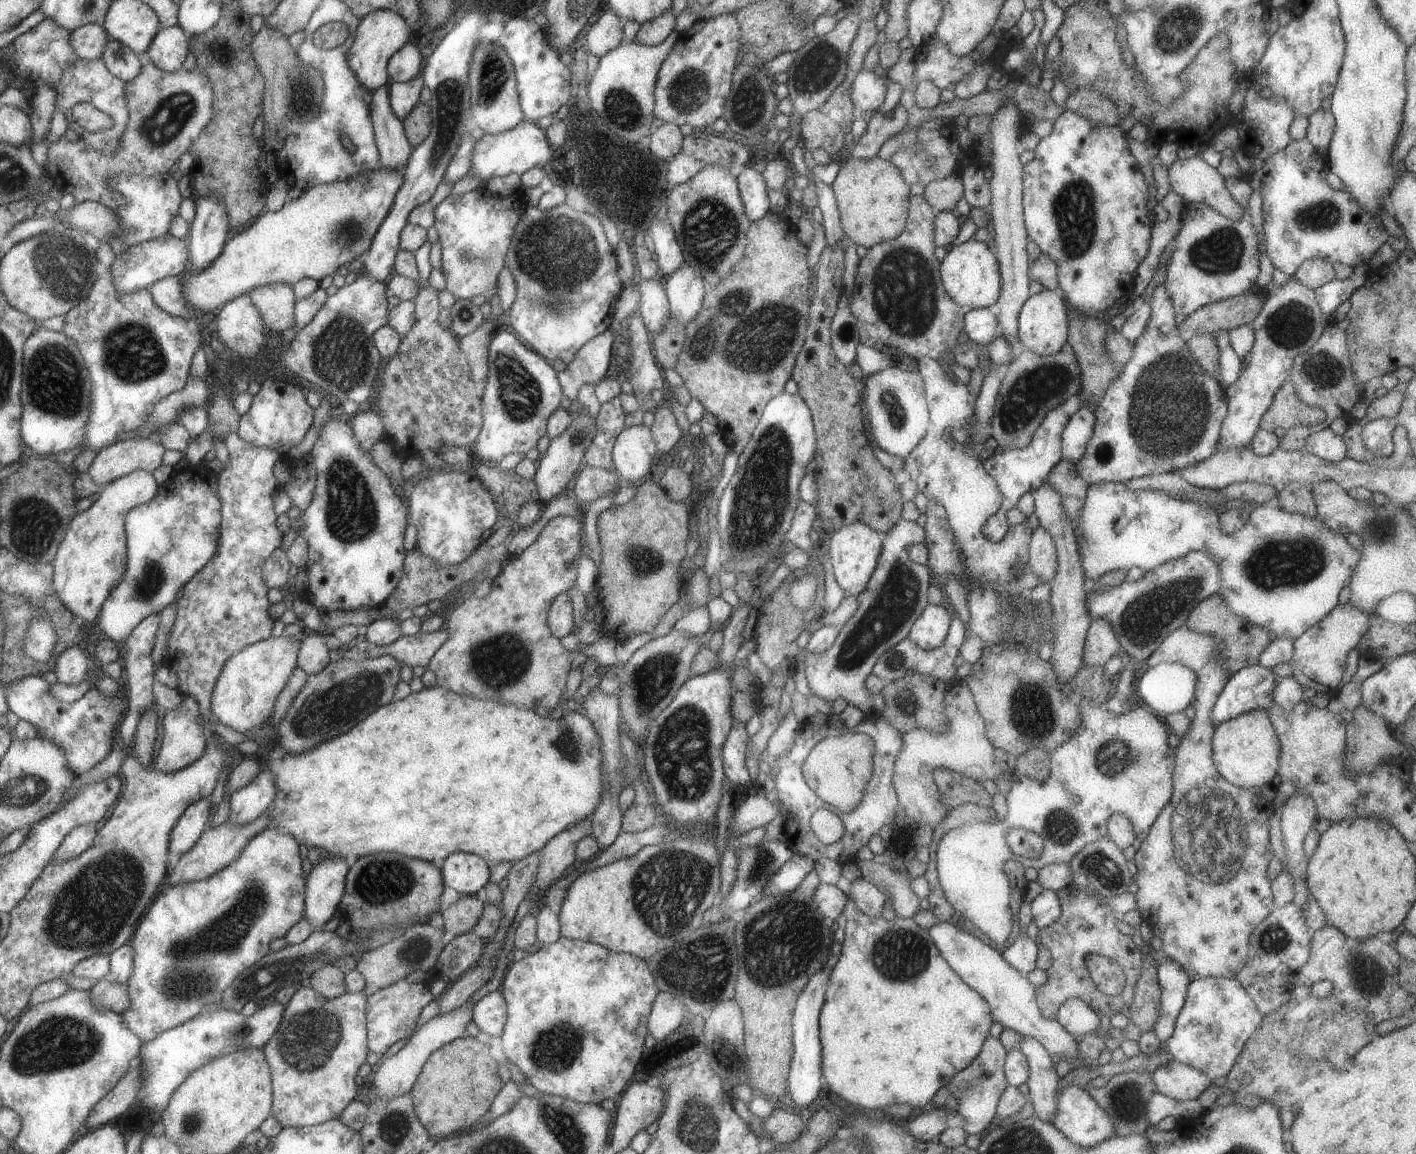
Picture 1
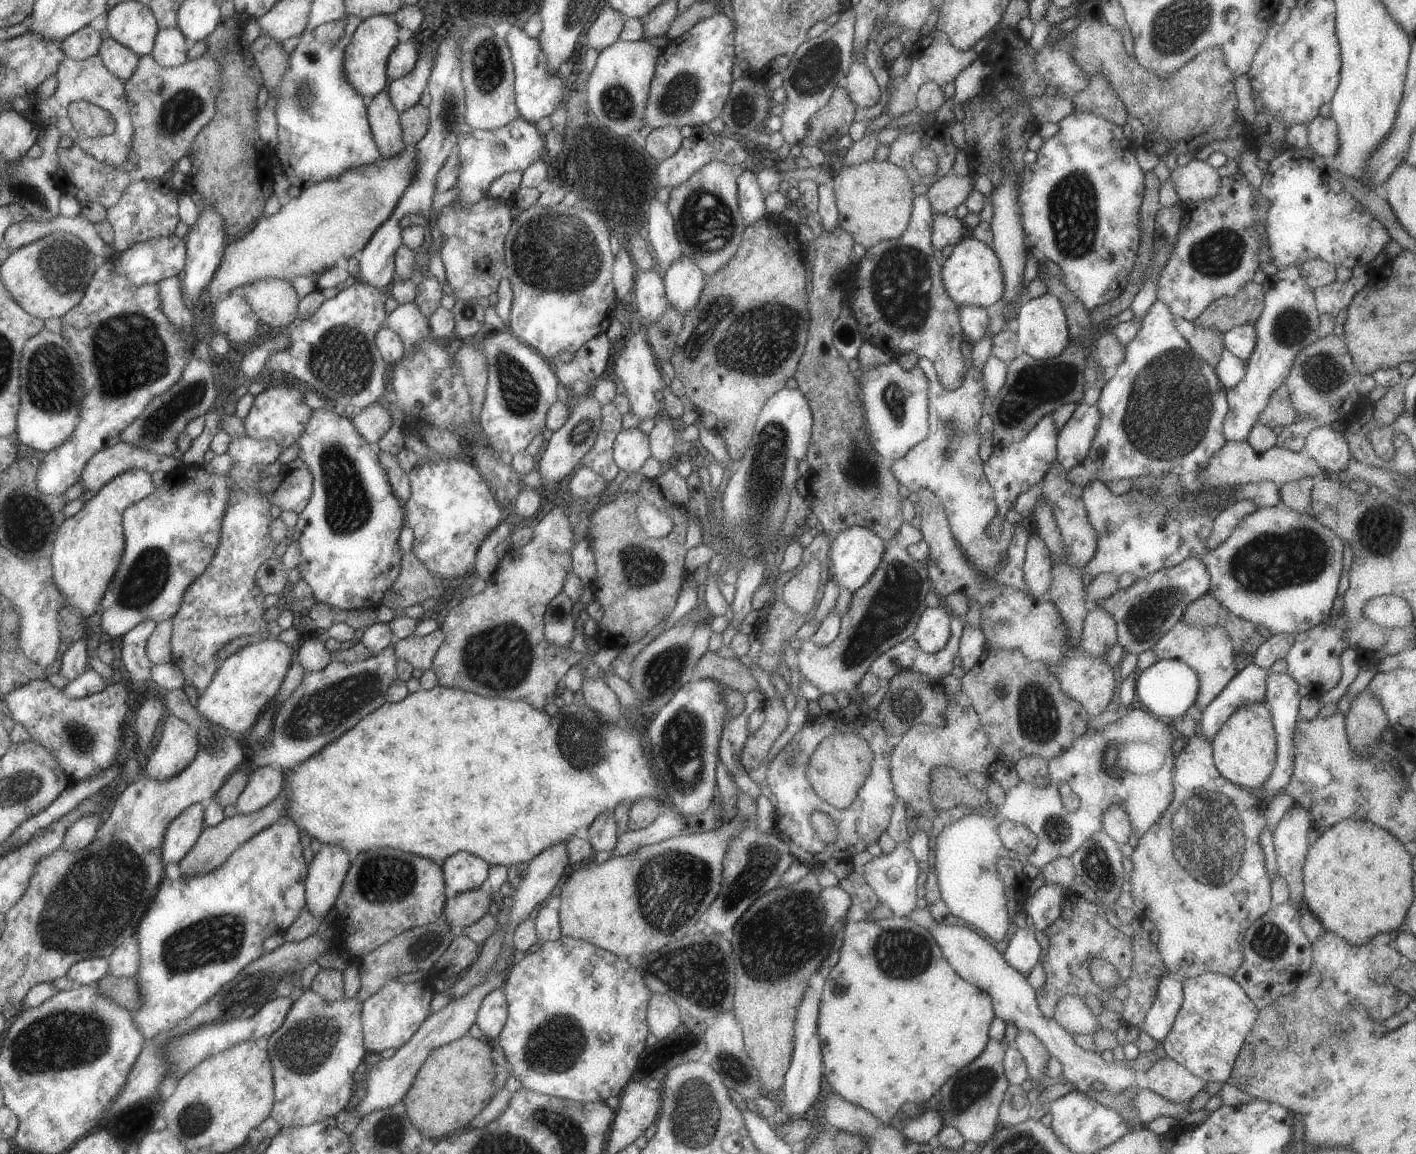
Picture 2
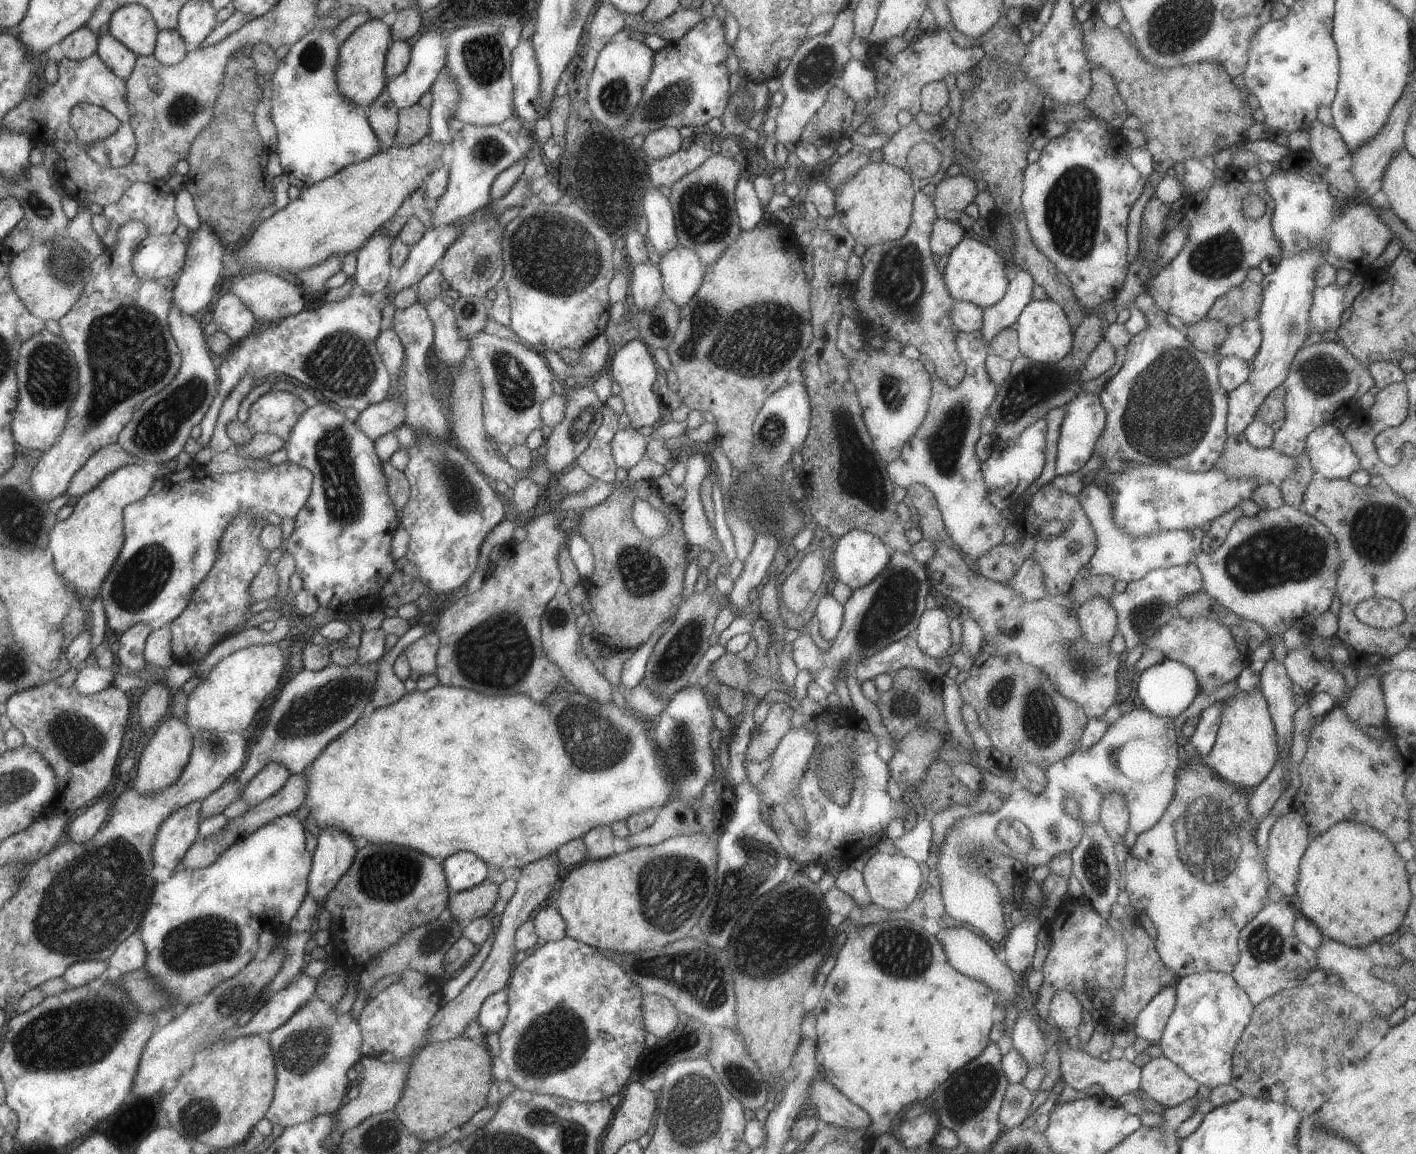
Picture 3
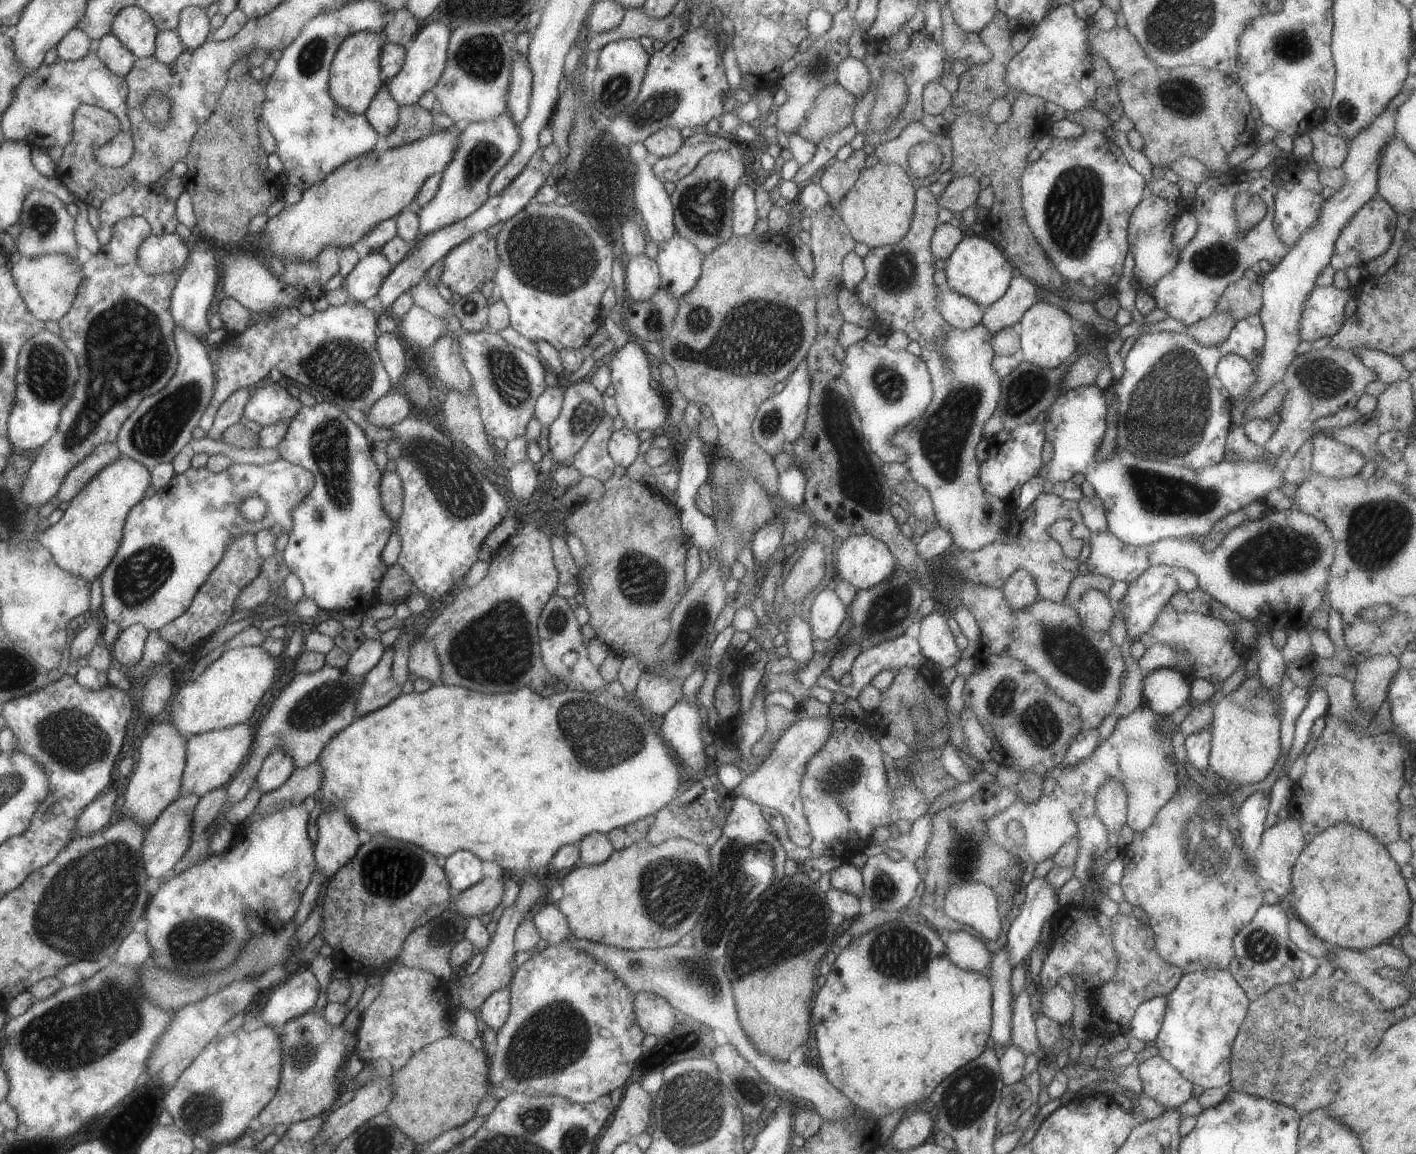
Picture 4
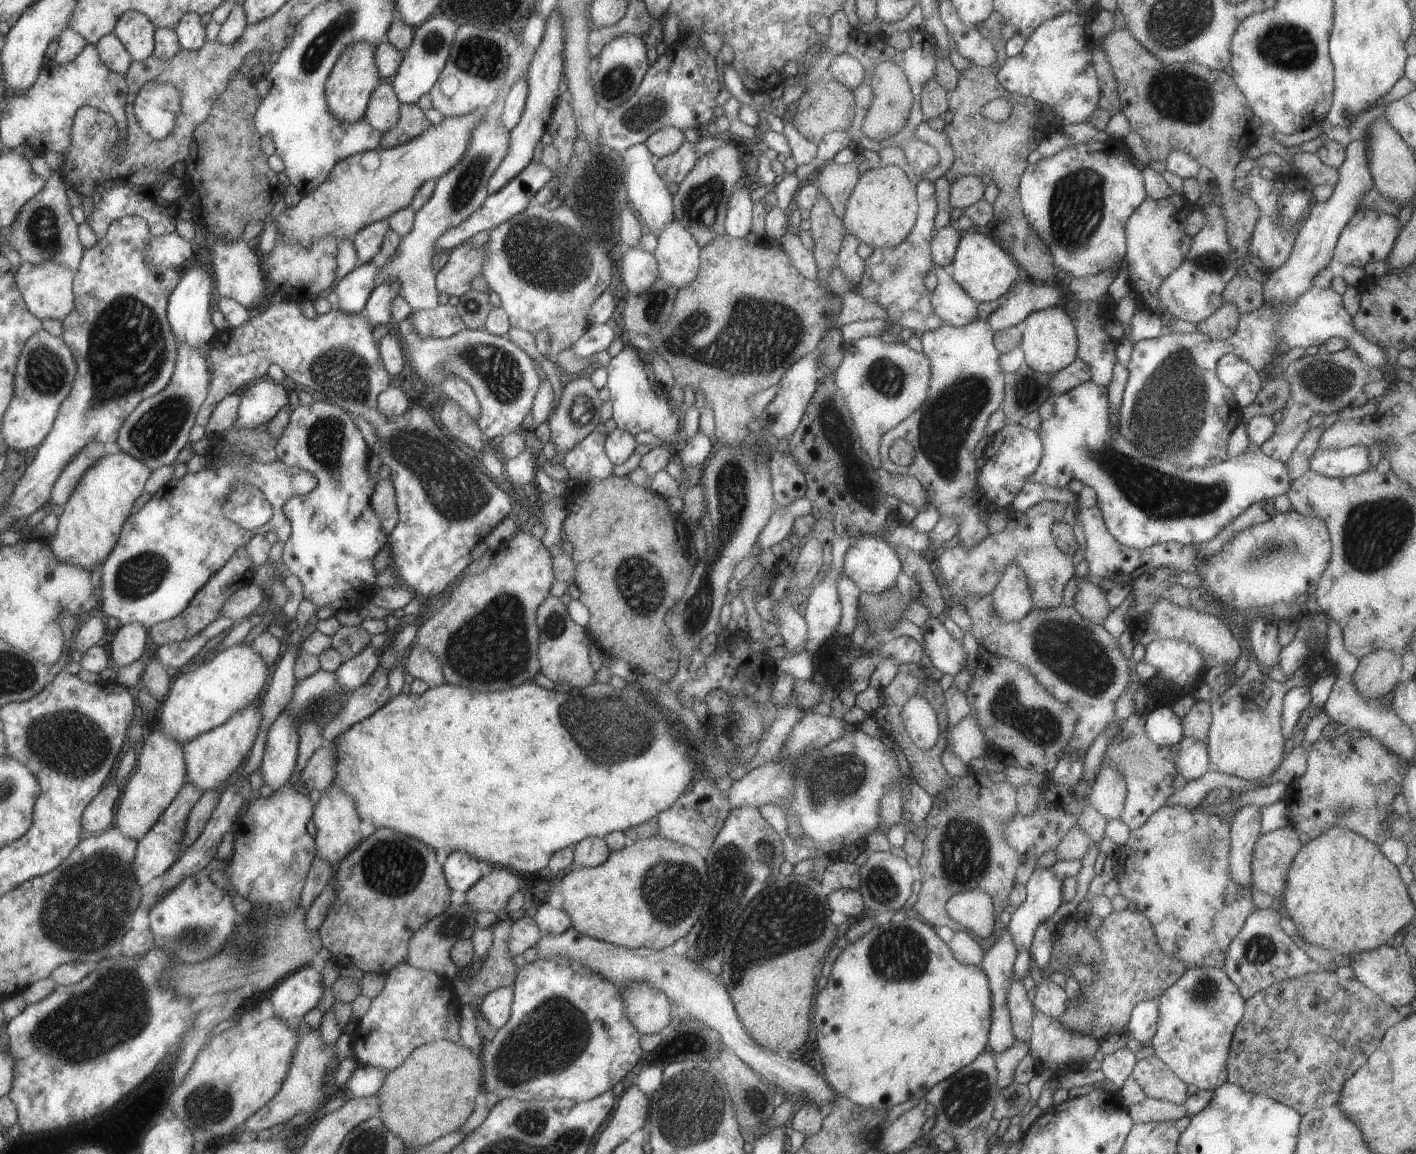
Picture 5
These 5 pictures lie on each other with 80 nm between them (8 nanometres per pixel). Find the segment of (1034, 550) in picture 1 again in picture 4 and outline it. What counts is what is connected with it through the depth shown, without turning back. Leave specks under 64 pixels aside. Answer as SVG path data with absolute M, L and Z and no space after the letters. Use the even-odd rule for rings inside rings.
M1025 569L1011 572L1000 590L1006 603L1015 610L1026 607L1039 598L1036 582L1031 573Z

